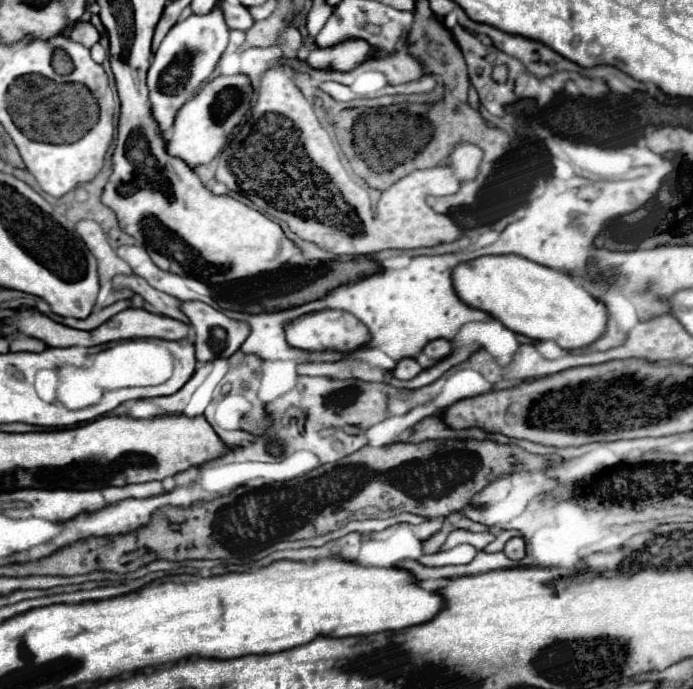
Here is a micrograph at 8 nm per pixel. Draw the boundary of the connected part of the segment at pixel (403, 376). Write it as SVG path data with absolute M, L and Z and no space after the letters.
M404 358L404 360L400 360L400 362L396 364L394 376L400 378L400 380L410 380L410 378L418 376L422 370L424 370L424 368L422 368L414 358Z

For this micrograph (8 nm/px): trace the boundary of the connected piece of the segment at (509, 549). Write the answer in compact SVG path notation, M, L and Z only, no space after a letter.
M512 538L506 542L504 546L504 554L510 558L510 560L522 560L526 556L526 542L524 538Z

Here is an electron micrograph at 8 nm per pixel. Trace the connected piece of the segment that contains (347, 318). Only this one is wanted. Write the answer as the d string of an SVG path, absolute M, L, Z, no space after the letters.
M324 310L316 314L306 314L302 318L296 318L286 326L286 338L292 346L308 350L308 352L322 352L322 350L338 350L338 352L350 352L358 348L360 344L368 342L368 330L364 324L360 324L358 318L354 318L348 312L342 310Z

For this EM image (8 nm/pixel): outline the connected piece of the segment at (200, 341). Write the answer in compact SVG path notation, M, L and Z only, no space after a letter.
M182 302L180 310L194 328L196 360L200 362L232 356L250 332L248 324L236 322L204 302Z

